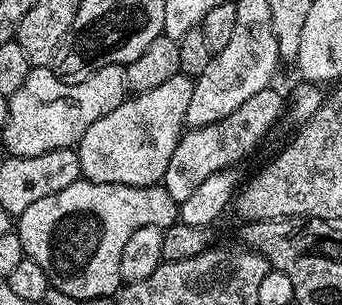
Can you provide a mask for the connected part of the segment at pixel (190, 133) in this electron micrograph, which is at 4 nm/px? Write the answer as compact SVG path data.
M273 87L265 88L255 94L236 113L227 115L215 123L207 123L198 128L186 128L181 134L179 143L171 155L171 163L167 163L165 180L163 182L170 202L180 203L191 195L197 185L207 179L207 175L215 175L223 169L236 166L236 161L245 153L248 145L261 140L265 132L277 121L277 116L283 113L283 97L276 93Z

